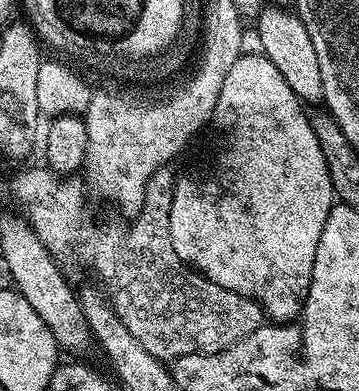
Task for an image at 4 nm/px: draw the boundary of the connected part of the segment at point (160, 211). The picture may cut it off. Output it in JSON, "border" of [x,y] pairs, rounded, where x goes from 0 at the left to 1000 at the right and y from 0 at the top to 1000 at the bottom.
{"border":[[[123,427],[123,453],[134,453],[134,463],[156,473],[156,483],[145,483],[145,514],[89,514],[89,524],[50,527],[72,565],[89,558],[89,545],[167,545],[167,555],[145,565],[145,616],[134,616],[123,596],[100,596],[120,629],[139,642],[156,678],[184,698],[245,678],[267,680],[292,734],[301,737],[295,757],[309,770],[329,816],[418,908],[460,928],[474,928],[507,908],[613,903],[669,875],[685,857],[702,854],[735,826],[733,790],[713,770],[574,716],[546,691],[524,685],[507,662],[496,662],[496,642],[485,642],[485,621],[474,611],[474,519],[493,455],[479,453],[474,435],[476,430],[460,427],[423,450],[387,545],[365,563],[334,560],[345,565],[329,565],[318,575],[279,581],[265,570],[240,514],[240,468],[226,450],[175,453],[131,427]]]}

